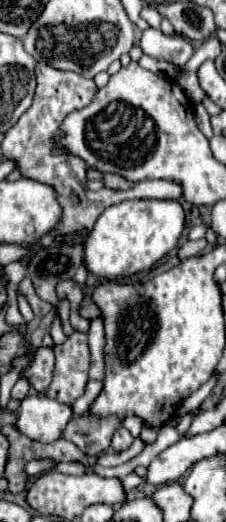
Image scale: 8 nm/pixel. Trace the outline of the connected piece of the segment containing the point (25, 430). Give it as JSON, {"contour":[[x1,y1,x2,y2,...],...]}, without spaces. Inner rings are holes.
{"contour":[[28,396,18,408,16,428,32,440,56,442,62,438,60,432,64,432,64,424,68,424,72,416,74,412,68,404,46,396]]}

